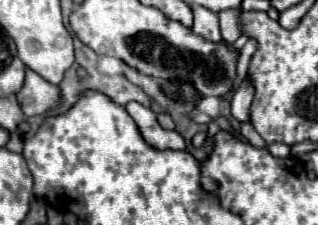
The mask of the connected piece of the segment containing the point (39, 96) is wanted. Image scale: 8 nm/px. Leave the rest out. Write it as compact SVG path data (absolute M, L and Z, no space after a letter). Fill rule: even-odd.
M26 67L26 79L22 89L16 93L16 99L20 103L20 109L26 117L40 115L48 109L54 109L60 101L58 87L42 79L38 73Z

